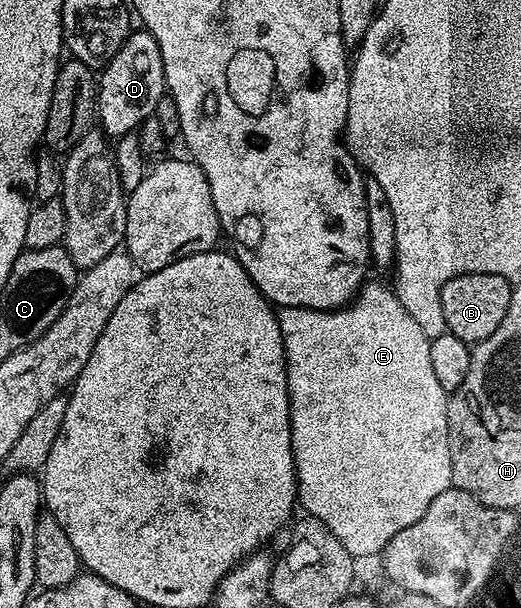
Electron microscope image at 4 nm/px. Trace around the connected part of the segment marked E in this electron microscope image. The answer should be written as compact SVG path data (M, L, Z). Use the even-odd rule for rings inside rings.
M368 282L355 295L350 305L344 305L338 309L330 311L318 311L313 307L279 307L277 314L279 317L279 328L281 329L281 337L283 338L283 347L287 351L287 396L291 402L291 447L295 450L295 478L299 480L299 493L297 496L301 507L304 507L306 514L313 519L319 519L331 530L333 537L337 537L337 541L341 541L341 545L345 545L345 549L349 549L349 553L356 557L362 555L378 556L385 549L385 545L397 535L401 533L401 529L409 529L409 525L413 525L413 521L417 521L422 513L428 509L432 503L433 497L439 496L452 486L452 459L451 459L451 438L448 433L448 398L449 393L442 389L441 383L434 376L432 358L429 349L431 348L431 340L427 334L422 332L421 325L417 325L417 321L413 321L413 317L409 317L405 305L401 305L401 301L395 296L394 290L390 286L382 287L379 283Z

